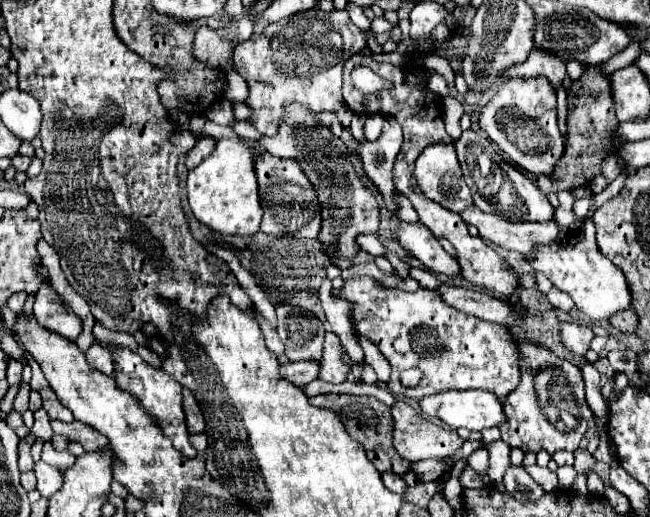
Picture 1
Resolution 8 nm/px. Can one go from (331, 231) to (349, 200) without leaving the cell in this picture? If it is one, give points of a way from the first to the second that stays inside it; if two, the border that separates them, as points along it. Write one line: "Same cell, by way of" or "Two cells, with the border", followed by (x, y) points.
Same cell, by way of (339, 228), (356, 221)

